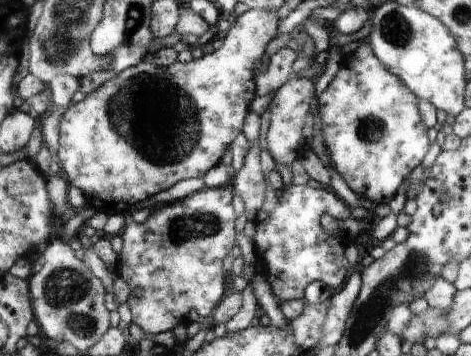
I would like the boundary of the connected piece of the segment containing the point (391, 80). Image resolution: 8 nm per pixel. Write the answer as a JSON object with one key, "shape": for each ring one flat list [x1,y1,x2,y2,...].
{"shape":[[370,41,363,42,351,56,342,58,335,78,319,96,323,138,329,151,330,168,335,168,345,184,375,204,389,204,405,176,423,160,429,150,427,126,418,110,418,97,398,76,391,74,373,52]]}

